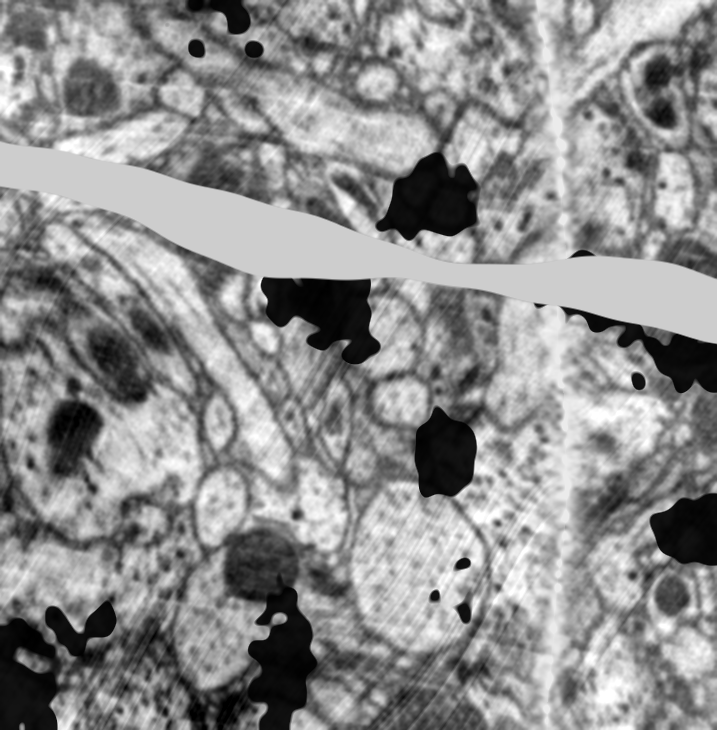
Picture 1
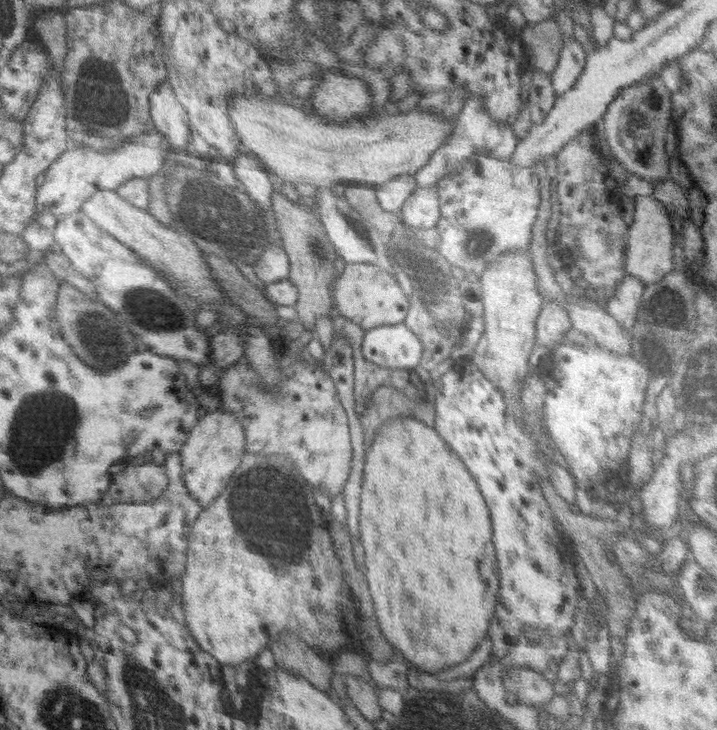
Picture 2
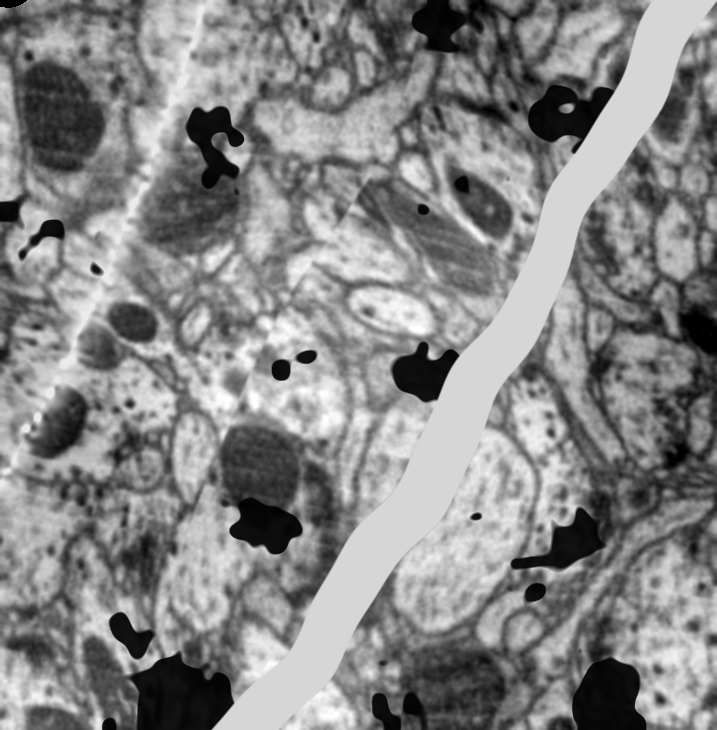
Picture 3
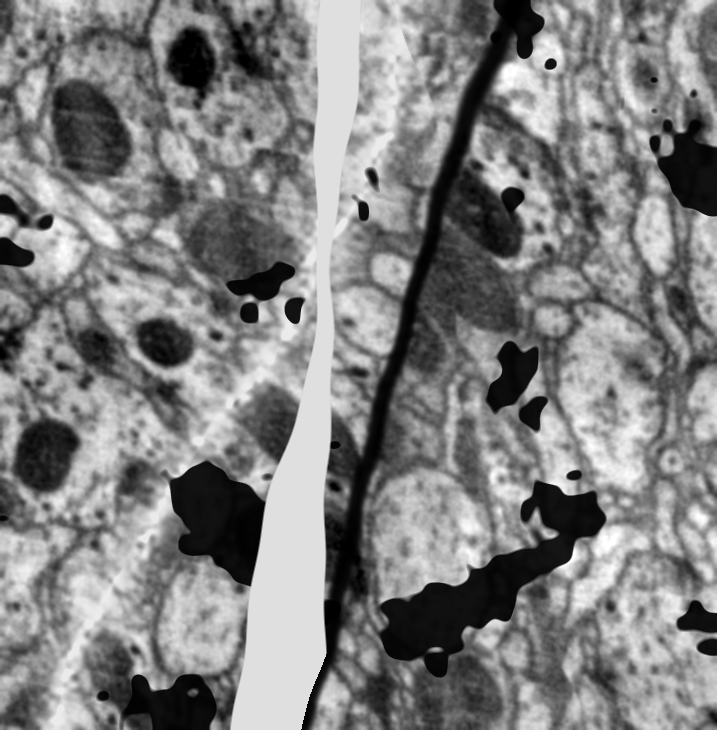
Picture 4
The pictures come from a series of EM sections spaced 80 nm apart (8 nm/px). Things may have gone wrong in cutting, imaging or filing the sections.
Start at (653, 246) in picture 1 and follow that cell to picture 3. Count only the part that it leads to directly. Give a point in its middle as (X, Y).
(666, 296)

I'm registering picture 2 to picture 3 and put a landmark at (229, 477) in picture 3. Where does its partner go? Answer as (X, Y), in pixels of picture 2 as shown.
(240, 523)

